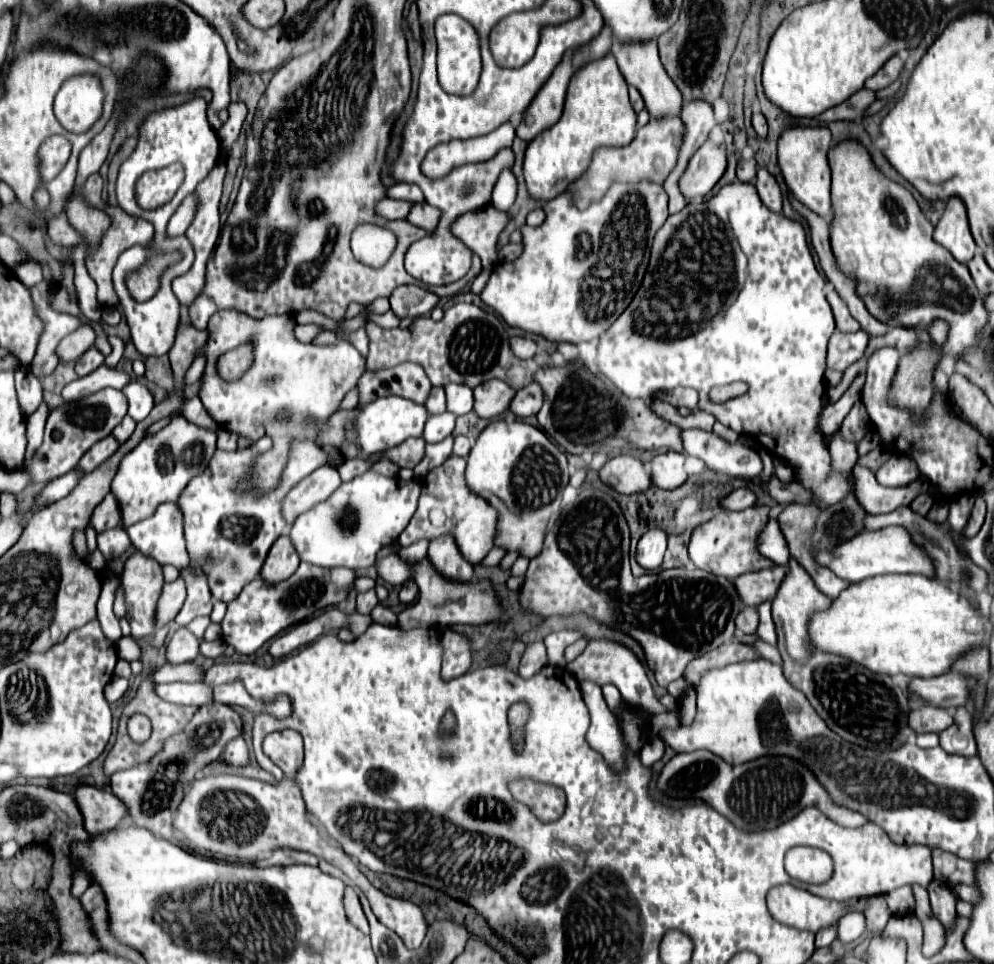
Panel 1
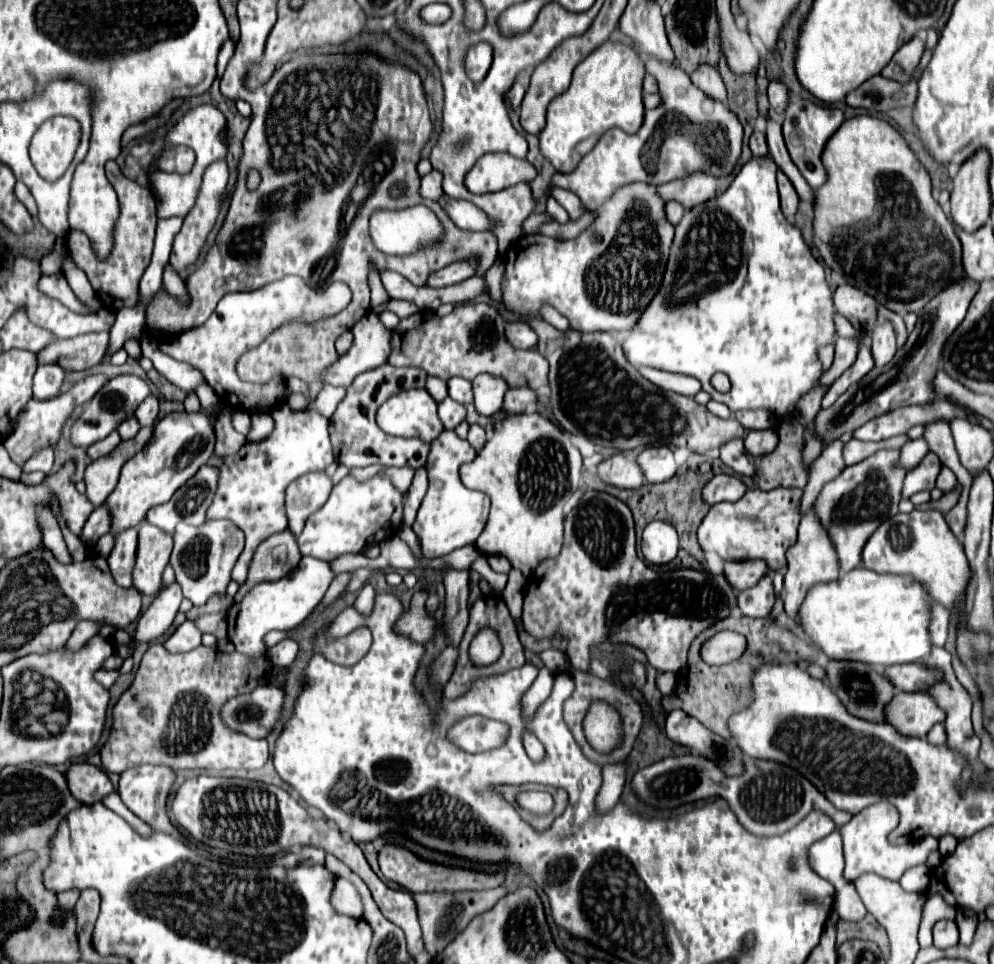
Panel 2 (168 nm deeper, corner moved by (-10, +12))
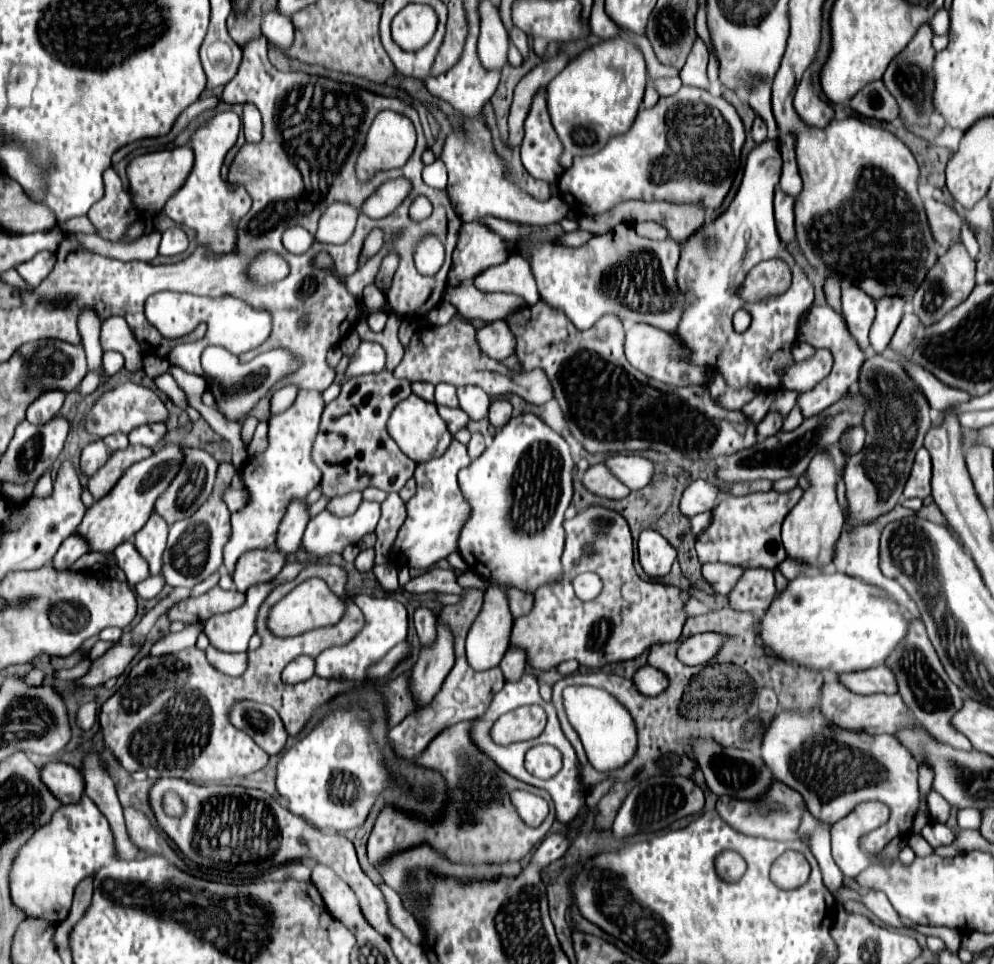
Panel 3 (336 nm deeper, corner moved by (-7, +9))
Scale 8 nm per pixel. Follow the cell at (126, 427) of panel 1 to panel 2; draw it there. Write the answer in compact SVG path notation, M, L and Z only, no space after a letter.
M130 416L128 420L124 420L124 424L120 424L118 432L122 436L122 440L128 440L128 438L134 438L140 430L140 422L136 420L136 416Z

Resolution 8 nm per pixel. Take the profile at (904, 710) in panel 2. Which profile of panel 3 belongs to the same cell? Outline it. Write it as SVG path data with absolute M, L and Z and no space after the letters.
M835 679L825 681L819 709L825 715L825 719L835 723L837 727L843 727L847 731L865 731L869 735L879 735L879 733L893 735L897 729L913 725L911 713L897 693L895 695L853 695Z

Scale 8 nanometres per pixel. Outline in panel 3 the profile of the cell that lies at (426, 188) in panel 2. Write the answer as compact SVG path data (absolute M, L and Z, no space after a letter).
M435 159L431 165L427 165L423 169L423 181L429 187L445 189L447 187L447 169L445 169L445 163L441 159Z

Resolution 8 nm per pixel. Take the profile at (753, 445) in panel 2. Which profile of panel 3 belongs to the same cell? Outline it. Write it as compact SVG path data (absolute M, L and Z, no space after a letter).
M769 409L769 413L767 413L767 415L763 417L763 421L757 425L759 437L775 435L777 431L781 431L781 423L783 423L783 415L777 413L775 409Z

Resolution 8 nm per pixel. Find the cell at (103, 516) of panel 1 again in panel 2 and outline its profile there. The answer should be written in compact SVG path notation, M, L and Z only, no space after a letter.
M106 504L98 506L98 508L90 514L90 518L88 518L86 526L84 526L84 536L82 536L82 540L84 540L86 544L96 544L96 540L98 540L102 534L110 532L110 524L112 524L112 512L110 512L110 508L108 508Z

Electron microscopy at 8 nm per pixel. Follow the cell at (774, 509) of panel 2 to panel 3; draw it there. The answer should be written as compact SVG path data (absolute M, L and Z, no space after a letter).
M795 487L787 493L767 491L749 493L743 497L727 495L715 509L711 525L697 535L697 555L701 563L727 563L739 567L765 567L775 569L785 557L785 547L781 543L781 523L789 509L795 507L803 489Z

